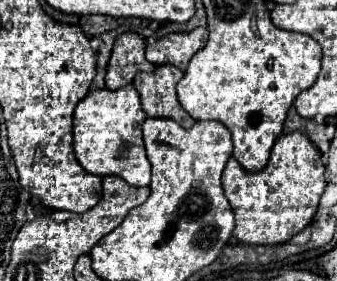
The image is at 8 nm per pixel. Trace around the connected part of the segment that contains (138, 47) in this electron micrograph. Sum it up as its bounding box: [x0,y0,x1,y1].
[106,32,154,90]

